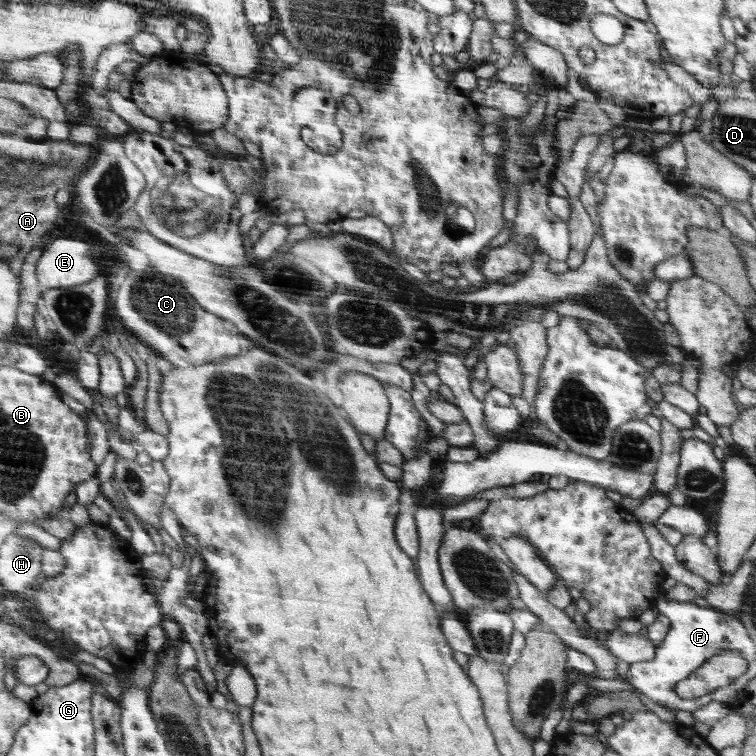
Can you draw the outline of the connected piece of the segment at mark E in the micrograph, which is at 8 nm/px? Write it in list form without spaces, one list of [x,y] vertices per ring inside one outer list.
[[[57,238],[45,246],[37,272],[42,288],[47,291],[84,284],[98,275],[98,266],[86,242]]]

